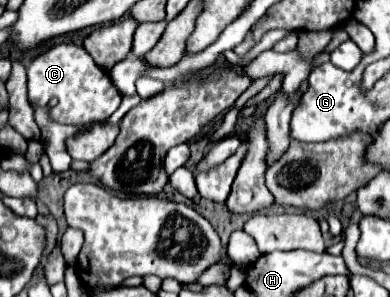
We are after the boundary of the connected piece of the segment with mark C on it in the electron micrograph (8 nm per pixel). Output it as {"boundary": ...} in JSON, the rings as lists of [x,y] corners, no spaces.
{"boundary":[[[61,43],[50,46],[30,62],[28,102],[32,108],[48,108],[50,118],[58,124],[92,124],[108,120],[120,106],[122,96],[112,86],[108,72],[98,68],[82,46]]]}

